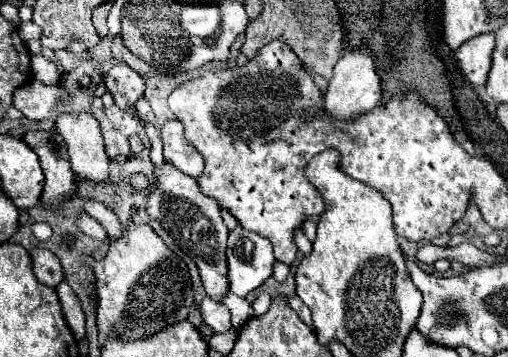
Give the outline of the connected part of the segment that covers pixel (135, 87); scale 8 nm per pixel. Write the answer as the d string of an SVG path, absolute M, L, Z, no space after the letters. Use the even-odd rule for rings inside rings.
M115 64L107 74L103 74L101 84L113 96L115 104L121 110L127 110L129 104L135 104L141 98L139 90L143 88L143 78L127 64Z

